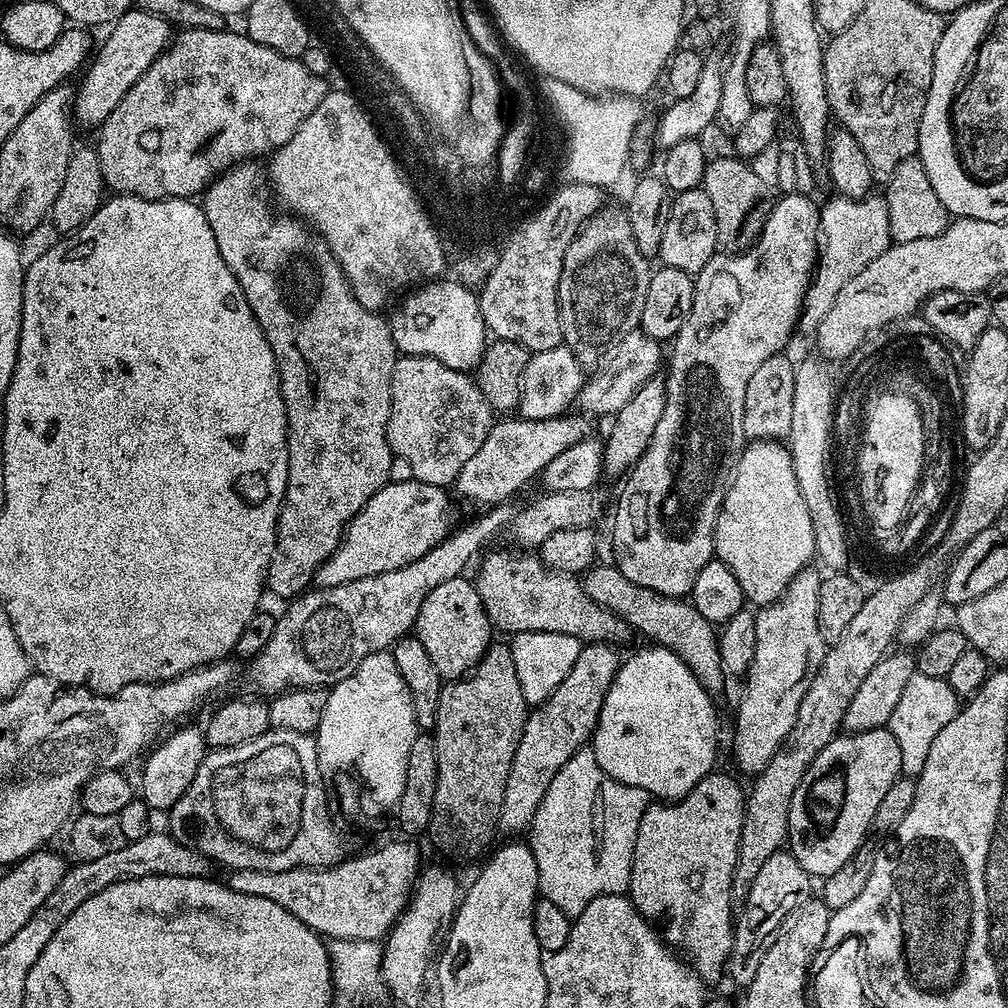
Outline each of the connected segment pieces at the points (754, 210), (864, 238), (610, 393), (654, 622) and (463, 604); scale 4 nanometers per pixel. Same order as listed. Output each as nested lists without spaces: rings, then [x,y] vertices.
[[[735,155],[709,159],[704,171],[704,192],[710,194],[714,202],[714,222],[716,223],[716,243],[724,250],[743,250],[760,237],[762,226],[773,206],[773,189],[768,187],[757,174],[751,163]]]
[[[869,194],[860,200],[851,200],[845,196],[833,195],[832,200],[822,204],[820,208],[820,225],[816,239],[816,266],[812,273],[812,281],[808,284],[808,293],[804,296],[804,310],[800,314],[799,327],[814,330],[826,318],[830,306],[834,306],[834,298],[838,298],[838,290],[858,274],[878,254],[882,254],[893,243],[890,234],[890,218],[883,195]]]
[[[642,331],[627,332],[617,342],[616,347],[608,353],[603,363],[599,365],[596,371],[600,372],[594,373],[593,376],[591,373],[585,379],[583,386],[580,387],[580,392],[576,396],[579,411],[589,417],[615,417],[616,412],[622,410],[622,406],[626,406],[626,402],[630,402],[630,398],[634,398],[634,394],[638,394],[642,385],[659,373],[656,372],[659,368],[661,371],[662,356],[660,360],[660,348],[661,345],[657,341],[652,340]]]
[[[597,563],[583,573],[582,583],[586,594],[615,616],[620,616],[637,633],[649,636],[653,645],[674,653],[685,666],[698,678],[698,682],[709,694],[717,694],[724,688],[726,673],[722,666],[720,638],[717,629],[687,599],[674,596],[659,596],[654,590],[638,586],[626,578],[611,563]]]
[[[455,576],[434,586],[434,590],[426,594],[426,602],[422,602],[422,610],[418,610],[414,635],[430,654],[434,670],[438,670],[440,677],[449,681],[476,667],[488,645],[493,643],[494,629],[482,606],[482,598],[478,598],[475,583],[464,576]]]

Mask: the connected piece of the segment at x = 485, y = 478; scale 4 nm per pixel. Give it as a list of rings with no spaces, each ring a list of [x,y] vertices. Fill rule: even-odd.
[[[565,414],[549,420],[526,420],[500,418],[493,423],[490,434],[486,434],[486,442],[478,446],[478,451],[466,461],[466,466],[456,476],[454,485],[468,500],[477,500],[483,506],[500,506],[523,486],[543,473],[544,467],[562,450],[570,450],[578,442],[589,439],[589,421],[583,415]]]

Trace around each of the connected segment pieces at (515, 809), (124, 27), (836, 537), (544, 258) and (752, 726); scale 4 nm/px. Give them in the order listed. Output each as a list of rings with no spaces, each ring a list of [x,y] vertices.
[[[584,644],[578,654],[578,659],[574,661],[574,666],[570,670],[570,674],[566,674],[566,678],[562,678],[562,686],[558,686],[558,690],[554,690],[554,694],[550,694],[550,698],[546,698],[546,702],[535,705],[529,711],[528,721],[522,730],[522,738],[518,742],[518,750],[514,750],[514,762],[510,762],[510,774],[506,778],[506,790],[502,793],[502,810],[500,811],[499,831],[503,832],[524,832],[527,833],[532,827],[532,819],[538,810],[538,806],[542,802],[542,798],[546,798],[546,790],[550,790],[550,782],[554,782],[554,774],[558,774],[558,770],[562,770],[562,766],[566,766],[566,762],[570,762],[570,758],[579,748],[585,747],[591,741],[592,733],[596,731],[596,723],[600,717],[602,710],[602,702],[606,698],[606,694],[610,690],[612,680],[616,676],[616,672],[620,669],[622,656],[619,656],[617,649],[610,644]]]
[[[133,7],[125,16],[117,18],[109,32],[112,33],[105,38],[100,53],[95,53],[94,59],[87,67],[87,70],[89,69],[88,77],[81,82],[80,92],[78,88],[78,95],[74,100],[74,120],[79,127],[81,124],[84,128],[99,129],[106,117],[116,109],[118,102],[122,102],[122,98],[126,98],[126,94],[134,86],[134,82],[138,82],[138,78],[142,78],[142,74],[146,74],[146,70],[150,70],[152,63],[164,53],[174,36],[173,25],[166,23],[165,20],[154,14],[146,14],[137,7]]]
[[[816,354],[796,364],[794,415],[790,417],[790,434],[786,438],[786,447],[792,454],[794,478],[798,478],[798,490],[802,490],[802,502],[806,502],[806,510],[810,510],[816,556],[828,570],[844,570],[848,564],[850,536],[846,531],[845,517],[832,508],[836,500],[827,485],[824,465],[821,464],[821,461],[830,459],[830,436],[825,434],[824,428],[833,422],[833,409],[837,401],[837,393],[834,390],[832,392],[832,374],[827,367],[829,365]]]
[[[571,182],[565,183],[565,185],[565,188],[558,189],[536,213],[524,216],[527,224],[520,228],[515,239],[508,245],[504,259],[500,261],[495,275],[488,282],[487,291],[478,294],[480,313],[484,319],[485,329],[497,340],[509,340],[515,344],[521,344],[528,349],[529,353],[561,347],[558,282],[560,281],[562,250],[570,246],[570,242],[577,232],[584,227],[584,221],[589,220],[606,204],[603,194],[600,193],[603,191],[597,185]]]
[[[805,570],[798,573],[790,582],[788,589],[774,601],[763,605],[755,613],[754,622],[754,658],[750,662],[743,677],[744,693],[740,696],[740,705],[736,708],[736,733],[732,736],[732,752],[736,755],[736,764],[744,772],[757,774],[770,762],[786,738],[794,728],[794,718],[798,718],[798,706],[802,706],[802,698],[806,698],[806,690],[810,690],[810,682],[818,674],[818,666],[822,666],[826,645],[818,630],[818,590],[821,573]]]

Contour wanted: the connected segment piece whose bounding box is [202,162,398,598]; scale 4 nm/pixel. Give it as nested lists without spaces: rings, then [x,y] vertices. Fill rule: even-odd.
[[[241,162],[232,165],[227,172],[221,172],[211,184],[208,185],[206,191],[202,196],[202,207],[206,214],[206,222],[210,222],[210,230],[214,230],[214,242],[218,242],[218,251],[222,253],[222,262],[226,262],[226,266],[230,266],[230,270],[234,274],[234,278],[238,278],[238,286],[242,286],[242,294],[246,294],[246,302],[250,302],[250,310],[254,314],[254,318],[258,322],[258,326],[262,326],[262,334],[266,334],[266,338],[270,342],[270,346],[274,350],[274,358],[276,359],[276,368],[280,372],[280,393],[284,399],[284,409],[286,410],[286,418],[288,419],[288,481],[286,482],[286,490],[284,491],[284,501],[280,504],[280,516],[276,520],[276,545],[274,546],[274,554],[270,558],[270,566],[268,567],[268,579],[266,581],[267,591],[273,592],[276,596],[288,596],[287,598],[295,598],[305,591],[315,581],[316,571],[321,568],[327,562],[332,559],[334,553],[338,550],[341,540],[344,539],[344,530],[347,528],[348,523],[356,517],[356,515],[363,510],[366,506],[366,502],[370,498],[374,498],[374,494],[378,490],[382,490],[384,485],[389,483],[390,477],[388,476],[392,472],[392,463],[394,463],[394,457],[392,454],[392,447],[388,445],[388,419],[390,418],[390,406],[392,405],[392,375],[394,374],[394,366],[398,359],[398,353],[396,351],[396,343],[392,341],[392,329],[387,323],[384,324],[379,319],[381,318],[377,313],[366,310],[366,306],[362,306],[355,298],[352,297],[352,289],[348,286],[348,279],[344,277],[343,270],[338,266],[335,256],[333,256],[327,244],[316,235],[315,231],[309,225],[298,222],[297,217],[291,214],[283,214],[279,216],[278,213],[272,212],[272,208],[268,205],[268,196],[270,192],[270,180],[264,172],[259,168],[259,163],[256,162]]]

